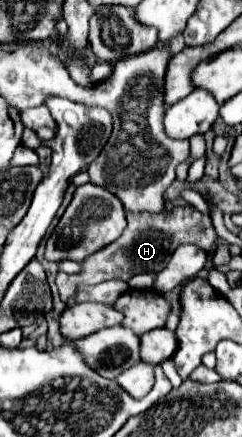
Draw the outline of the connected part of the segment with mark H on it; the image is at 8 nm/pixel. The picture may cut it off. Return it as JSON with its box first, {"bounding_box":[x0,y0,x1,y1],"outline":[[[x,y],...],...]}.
{"bounding_box":[57,207,217,303],"outline":[[[173,207],[171,211],[165,209],[165,213],[159,213],[159,215],[127,213],[127,221],[129,221],[129,225],[117,241],[113,241],[111,245],[105,245],[103,249],[89,255],[81,263],[81,273],[77,273],[77,275],[59,273],[57,275],[57,289],[59,289],[59,297],[63,303],[69,303],[75,297],[77,289],[85,287],[85,285],[97,285],[97,283],[103,283],[109,279],[129,281],[137,273],[155,275],[165,267],[165,263],[169,261],[169,257],[173,255],[173,251],[179,245],[193,243],[193,245],[201,247],[203,251],[209,251],[213,241],[217,239],[211,217],[203,217],[193,207]]]}

